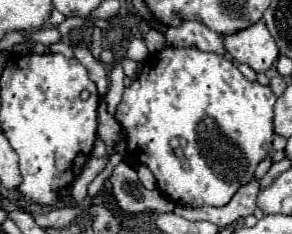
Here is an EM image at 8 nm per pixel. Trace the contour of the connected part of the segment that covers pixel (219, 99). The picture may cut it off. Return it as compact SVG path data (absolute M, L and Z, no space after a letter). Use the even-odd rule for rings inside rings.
M167 46L153 54L141 74L123 92L117 108L117 122L127 134L127 152L149 166L159 190L177 204L225 206L233 194L253 180L257 164L269 154L273 144L273 104L275 94L269 86L249 82L239 68L221 54L203 52L195 46Z

